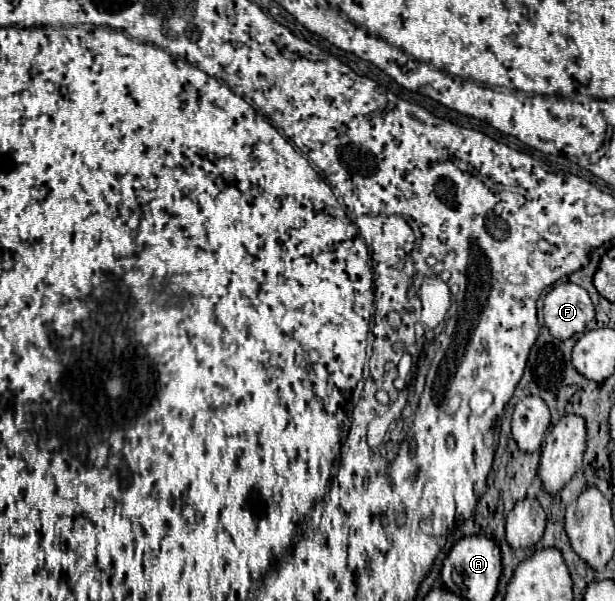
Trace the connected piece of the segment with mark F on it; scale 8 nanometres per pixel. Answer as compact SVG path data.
M563 283L551 289L545 297L543 313L545 325L559 341L583 333L595 317L589 293L575 283Z

